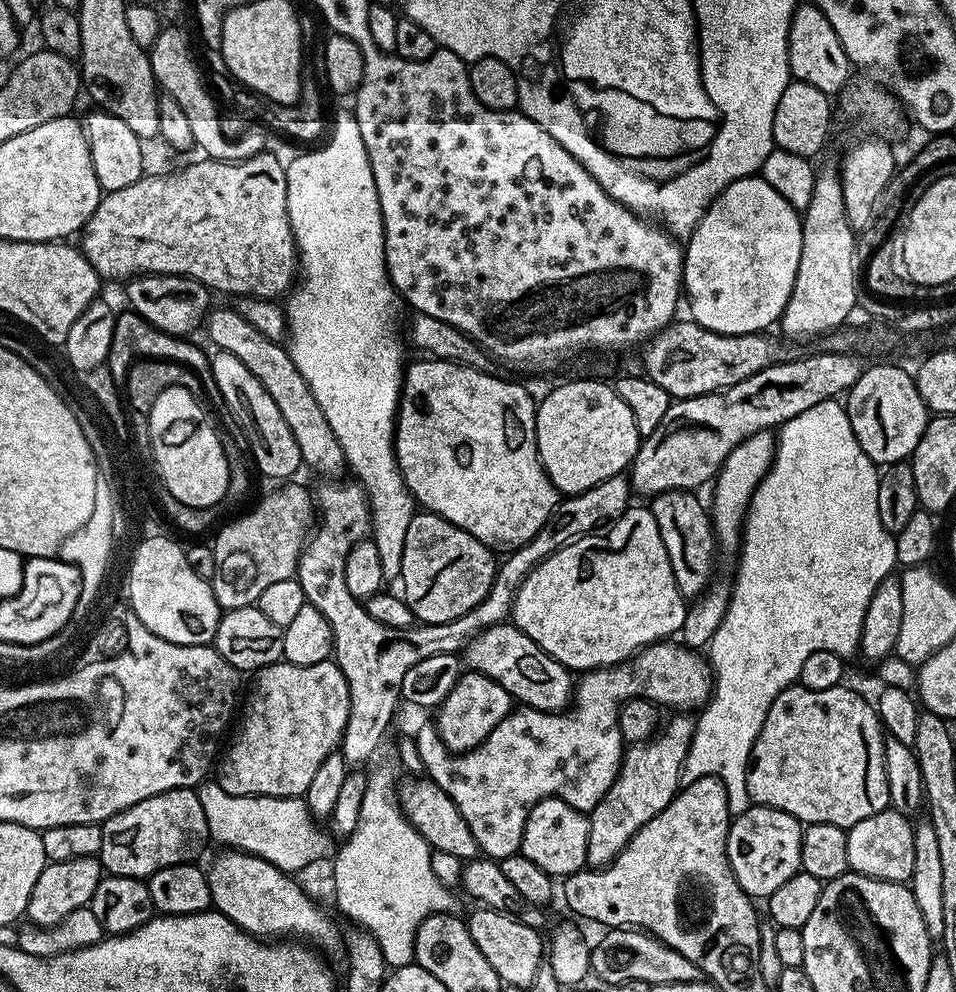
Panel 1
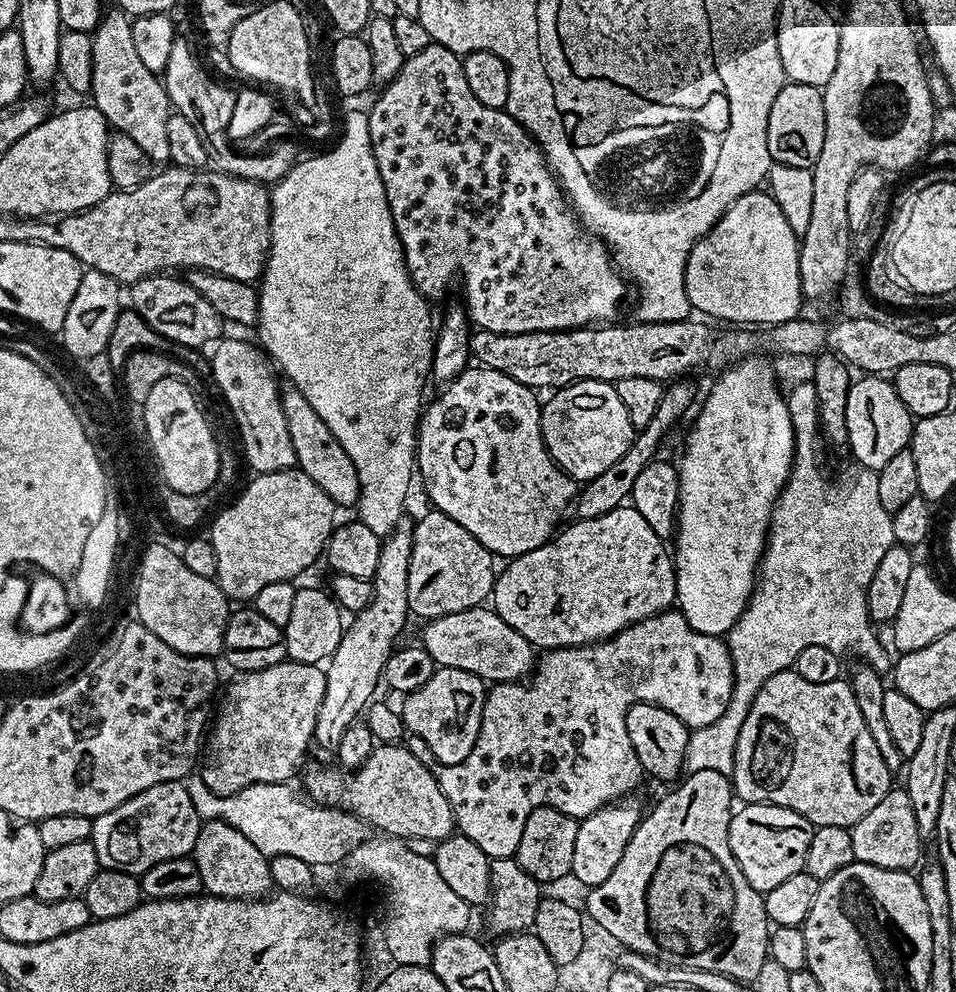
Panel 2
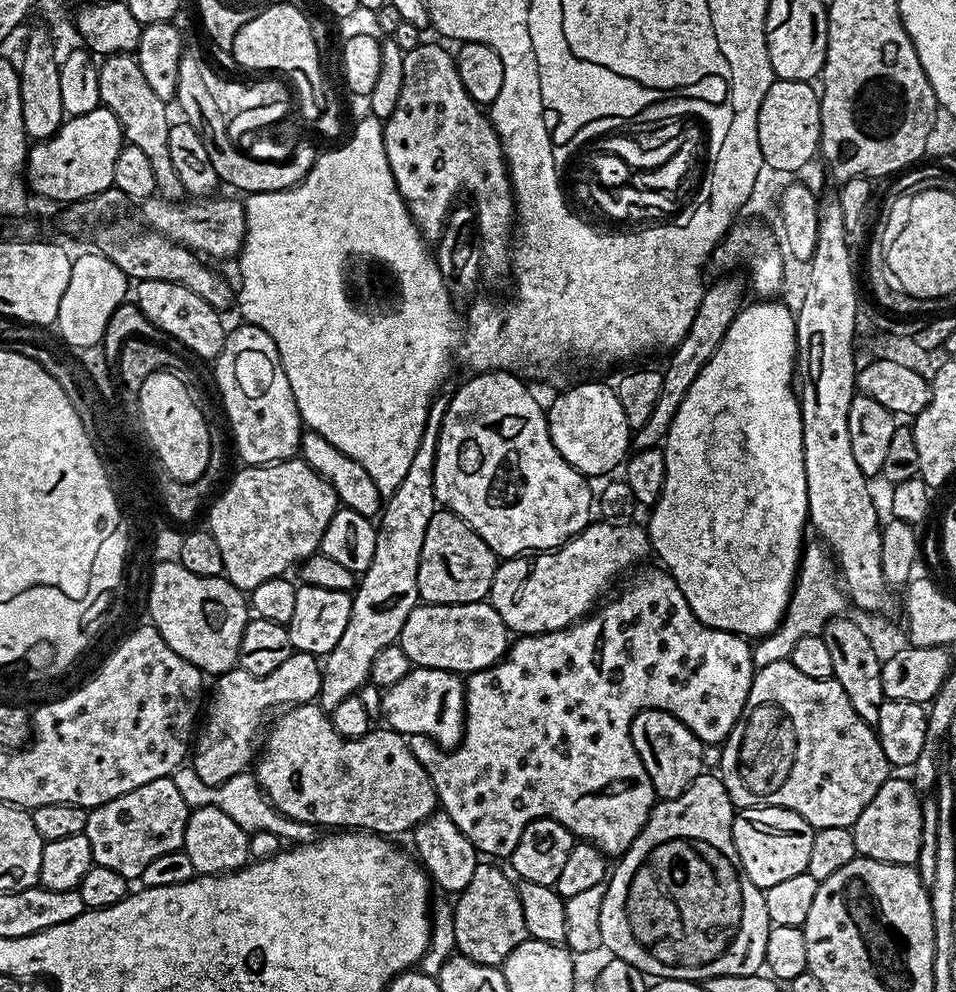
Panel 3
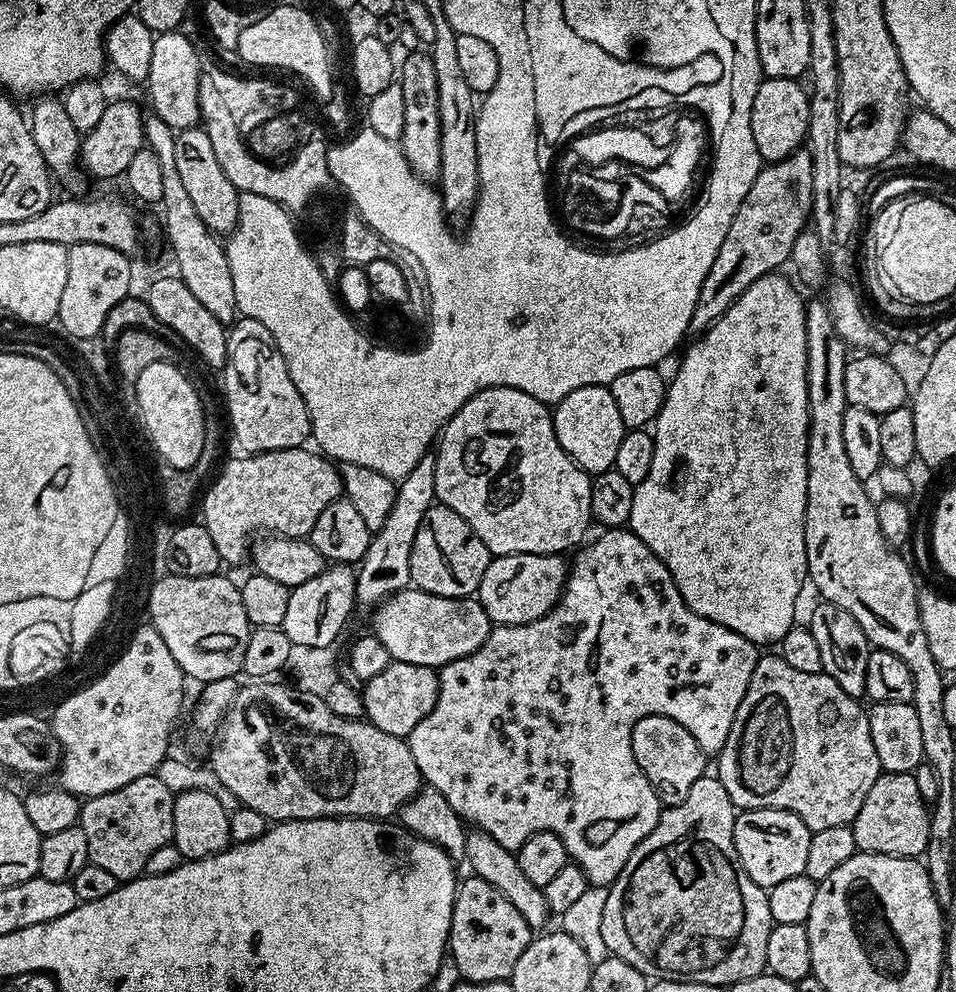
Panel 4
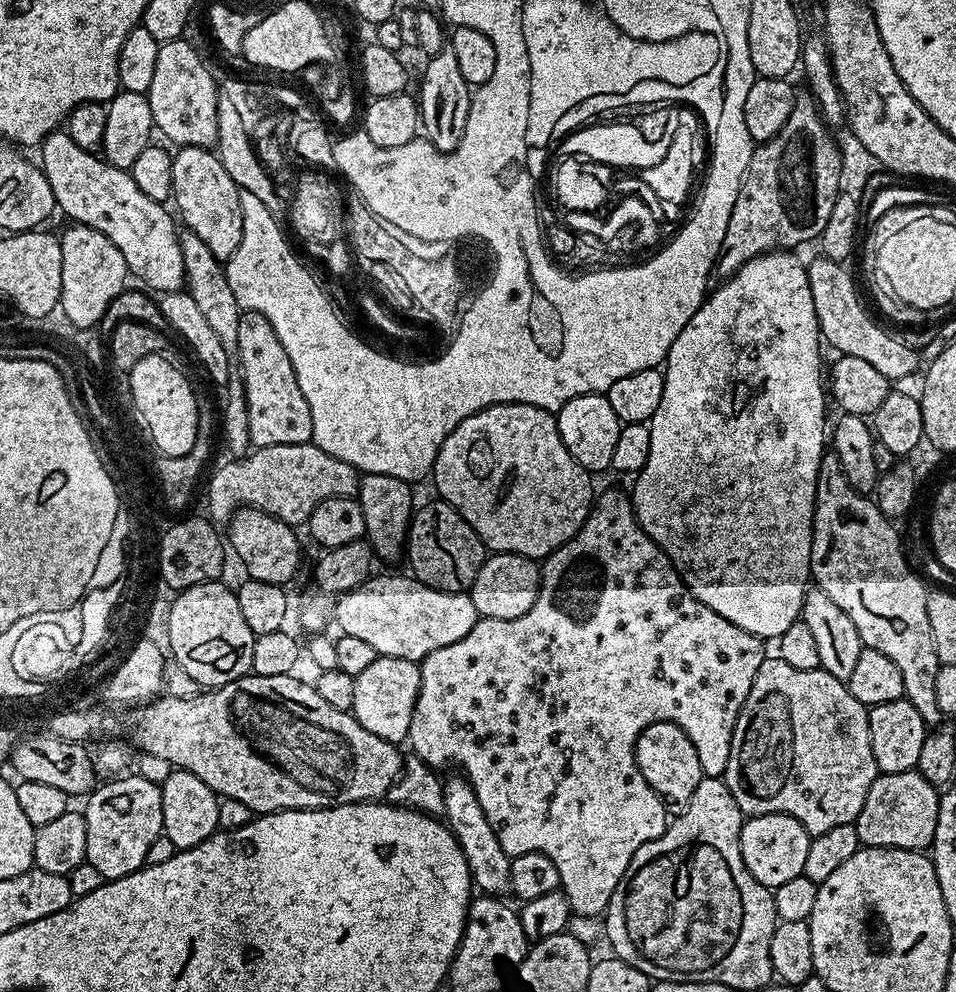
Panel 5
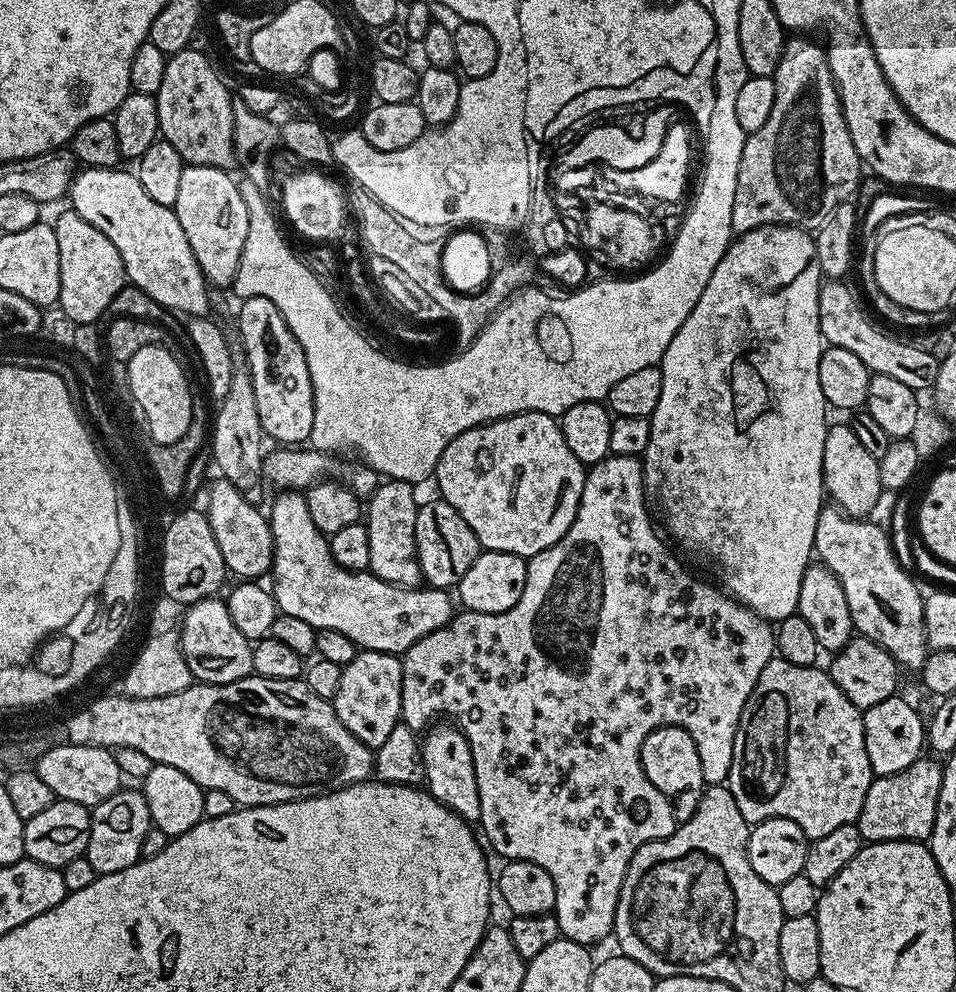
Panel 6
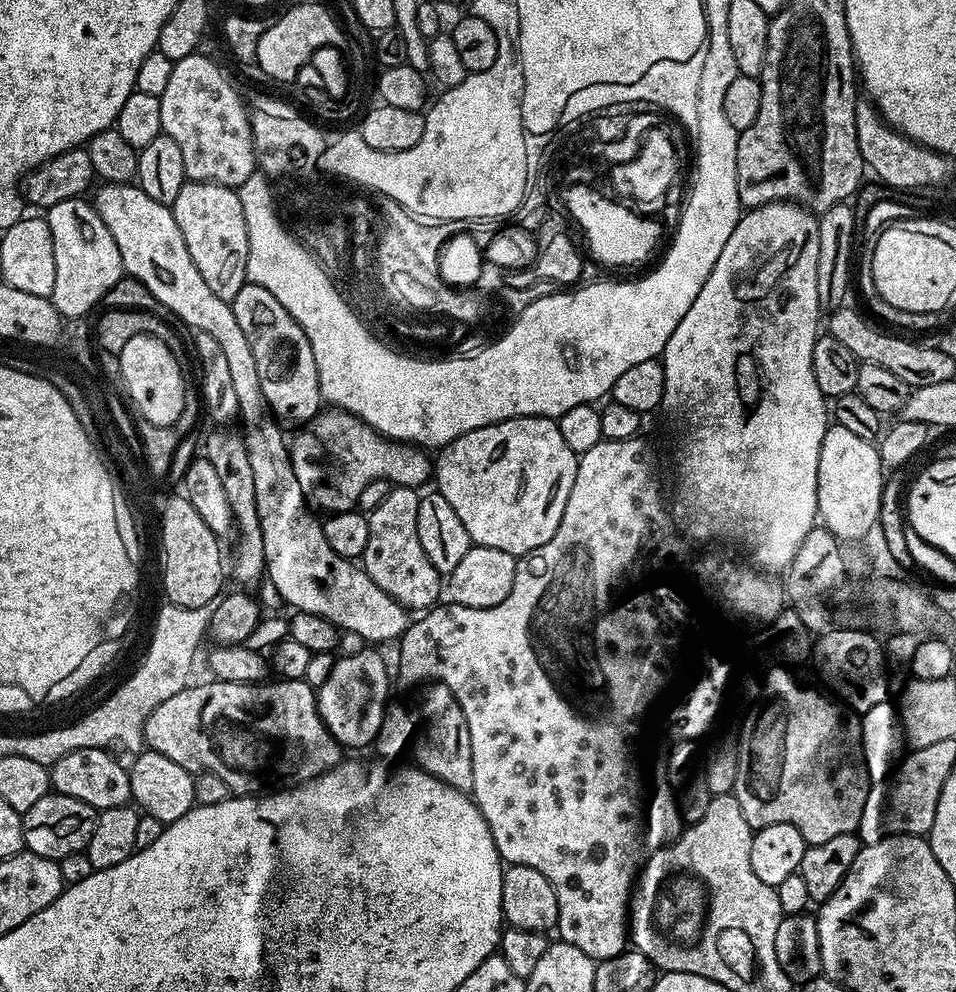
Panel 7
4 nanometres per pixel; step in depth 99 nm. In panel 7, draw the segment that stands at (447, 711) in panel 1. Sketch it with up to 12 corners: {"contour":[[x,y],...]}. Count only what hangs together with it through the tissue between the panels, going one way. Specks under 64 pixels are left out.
{"contour":[[364,646],[333,663],[316,710],[341,749],[373,743],[388,668]]}

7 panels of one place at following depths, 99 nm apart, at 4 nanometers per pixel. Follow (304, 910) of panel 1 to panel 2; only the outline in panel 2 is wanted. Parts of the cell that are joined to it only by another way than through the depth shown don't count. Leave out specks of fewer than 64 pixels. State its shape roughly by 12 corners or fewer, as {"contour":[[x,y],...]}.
{"contour":[[204,820],[191,857],[207,895],[255,901],[269,857],[226,821]]}

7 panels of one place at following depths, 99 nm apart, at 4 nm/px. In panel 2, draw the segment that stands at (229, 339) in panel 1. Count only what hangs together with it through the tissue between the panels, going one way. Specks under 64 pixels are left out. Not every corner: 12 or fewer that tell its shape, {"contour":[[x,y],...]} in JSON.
{"contour":[[294,387],[280,393],[296,467],[341,509],[360,503],[358,470]]}

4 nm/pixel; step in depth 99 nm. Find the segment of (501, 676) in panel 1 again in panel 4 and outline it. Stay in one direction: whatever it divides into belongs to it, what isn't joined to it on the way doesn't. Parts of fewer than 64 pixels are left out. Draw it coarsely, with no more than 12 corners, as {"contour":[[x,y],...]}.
{"contour":[[411,586],[374,613],[393,661],[437,670],[494,627],[479,599]]}

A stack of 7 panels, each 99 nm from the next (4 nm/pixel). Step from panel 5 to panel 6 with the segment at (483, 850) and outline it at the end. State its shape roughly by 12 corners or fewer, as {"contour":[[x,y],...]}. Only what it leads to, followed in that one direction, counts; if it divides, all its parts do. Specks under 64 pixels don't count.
{"contour":[[436,724],[420,745],[426,791],[480,819],[470,742]]}

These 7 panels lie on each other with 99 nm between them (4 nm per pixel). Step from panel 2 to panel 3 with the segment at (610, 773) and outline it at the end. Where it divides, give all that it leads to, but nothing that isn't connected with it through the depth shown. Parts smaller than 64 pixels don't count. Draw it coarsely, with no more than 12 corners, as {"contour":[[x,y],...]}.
{"contour":[[674,578],[521,635],[464,737],[407,737],[477,853],[562,822],[619,858],[658,797],[632,720],[720,746],[753,645]]}

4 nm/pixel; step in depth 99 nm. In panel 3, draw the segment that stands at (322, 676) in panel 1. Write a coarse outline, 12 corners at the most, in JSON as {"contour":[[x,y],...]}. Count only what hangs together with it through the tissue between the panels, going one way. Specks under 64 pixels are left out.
{"contour":[[322,664],[215,677],[190,765],[217,787],[253,763],[271,708],[315,701]]}

